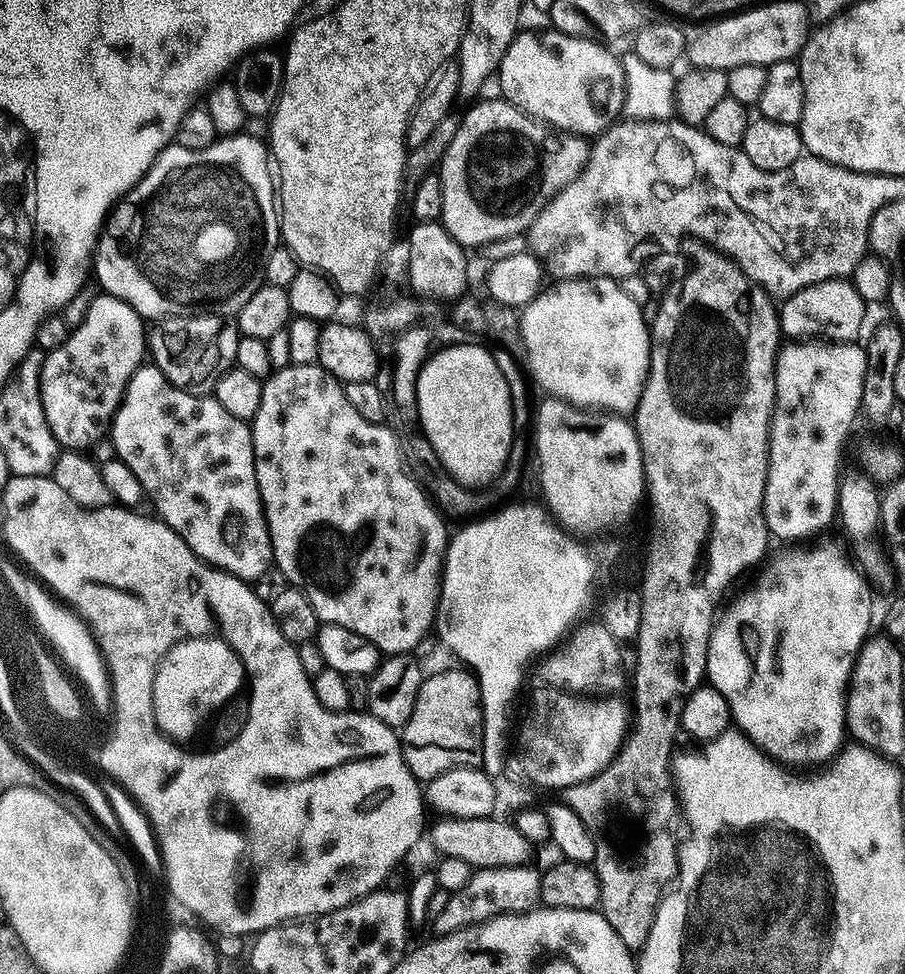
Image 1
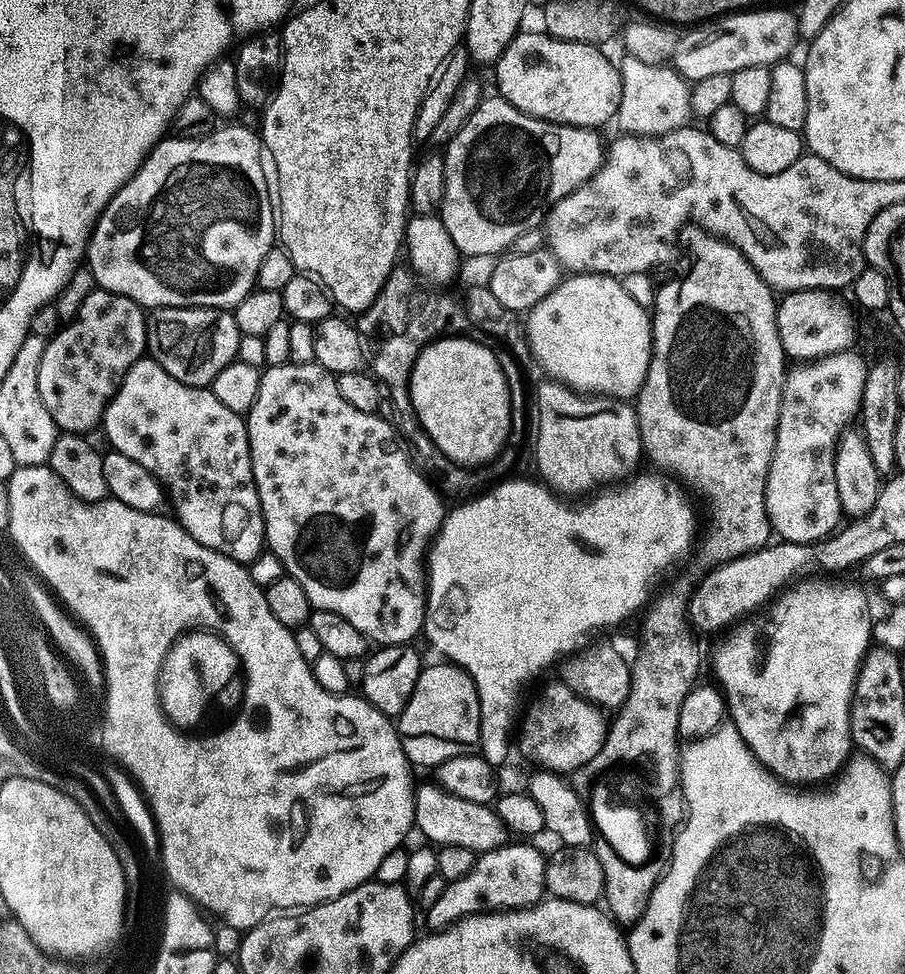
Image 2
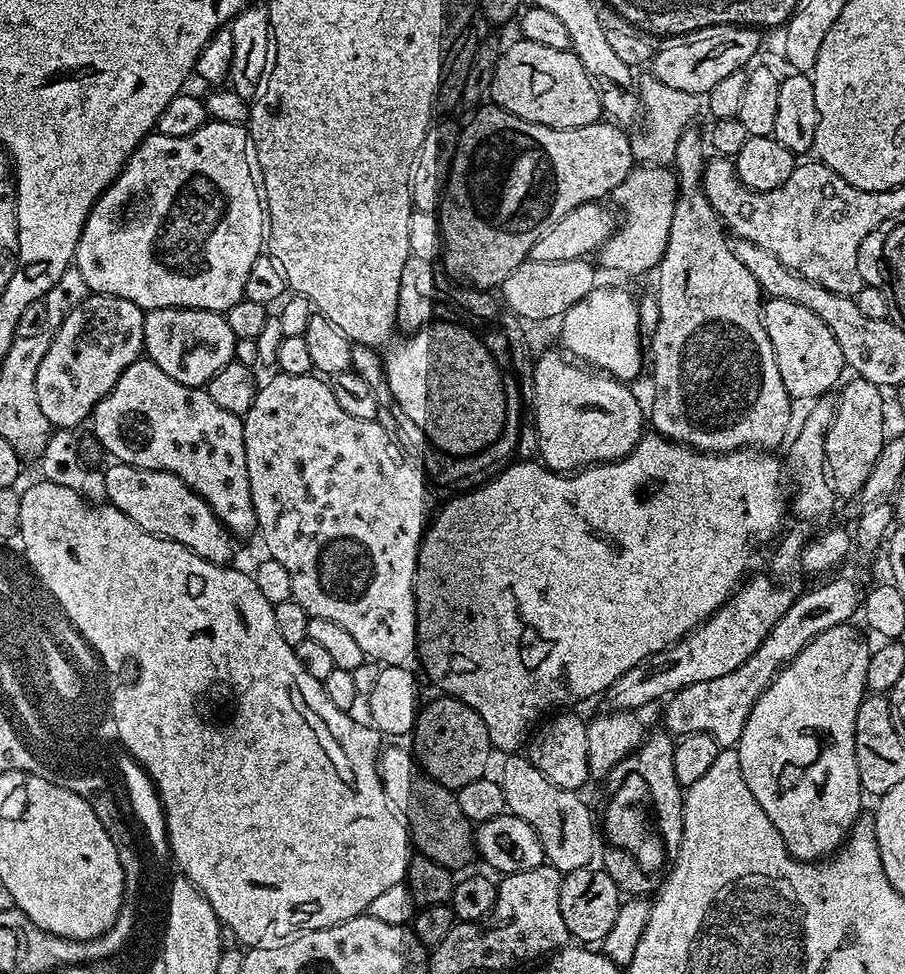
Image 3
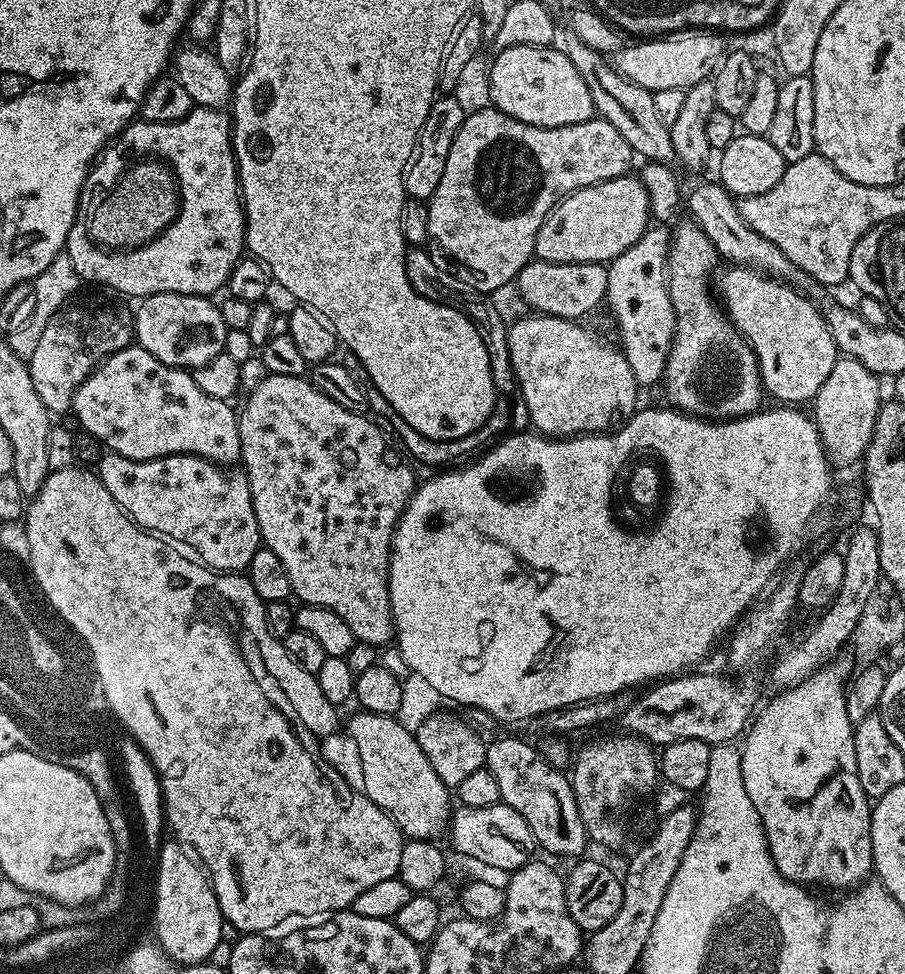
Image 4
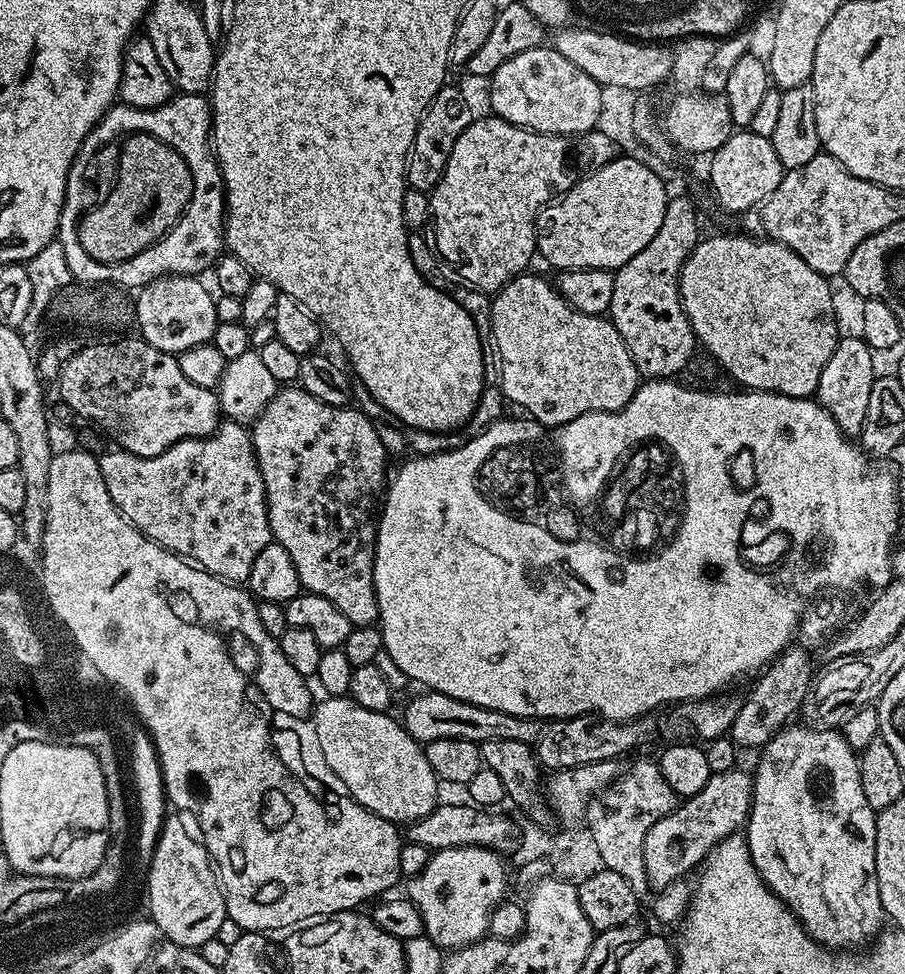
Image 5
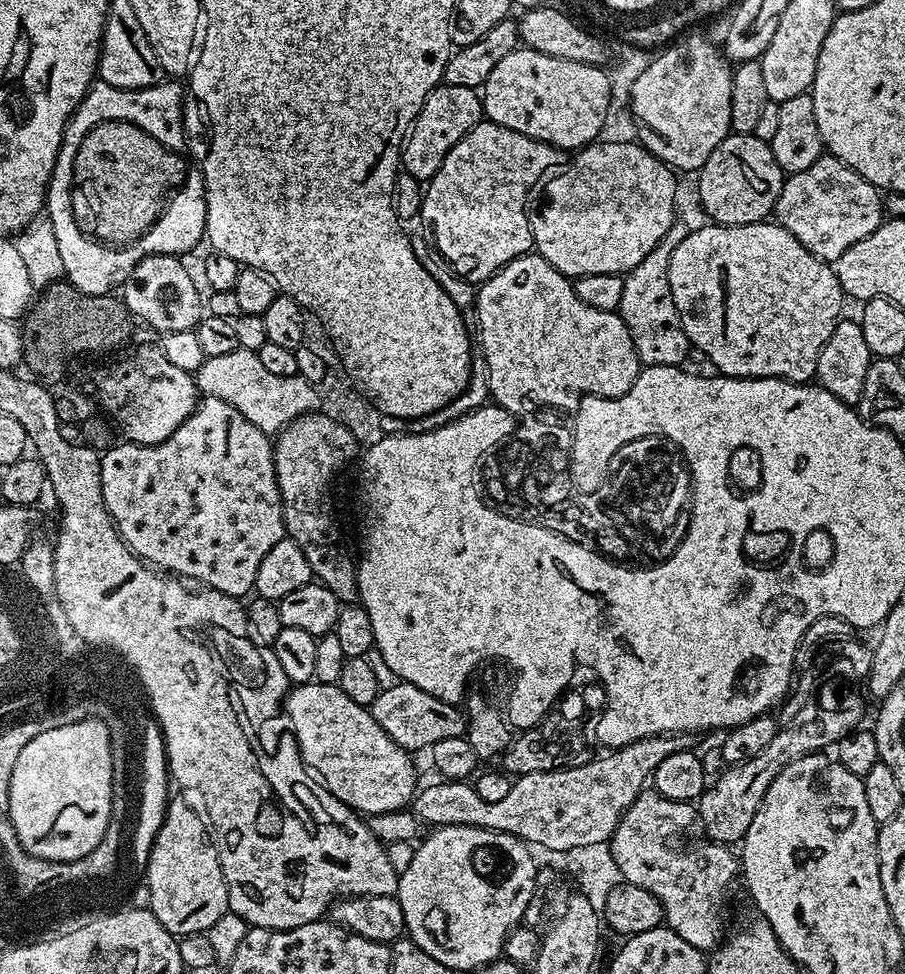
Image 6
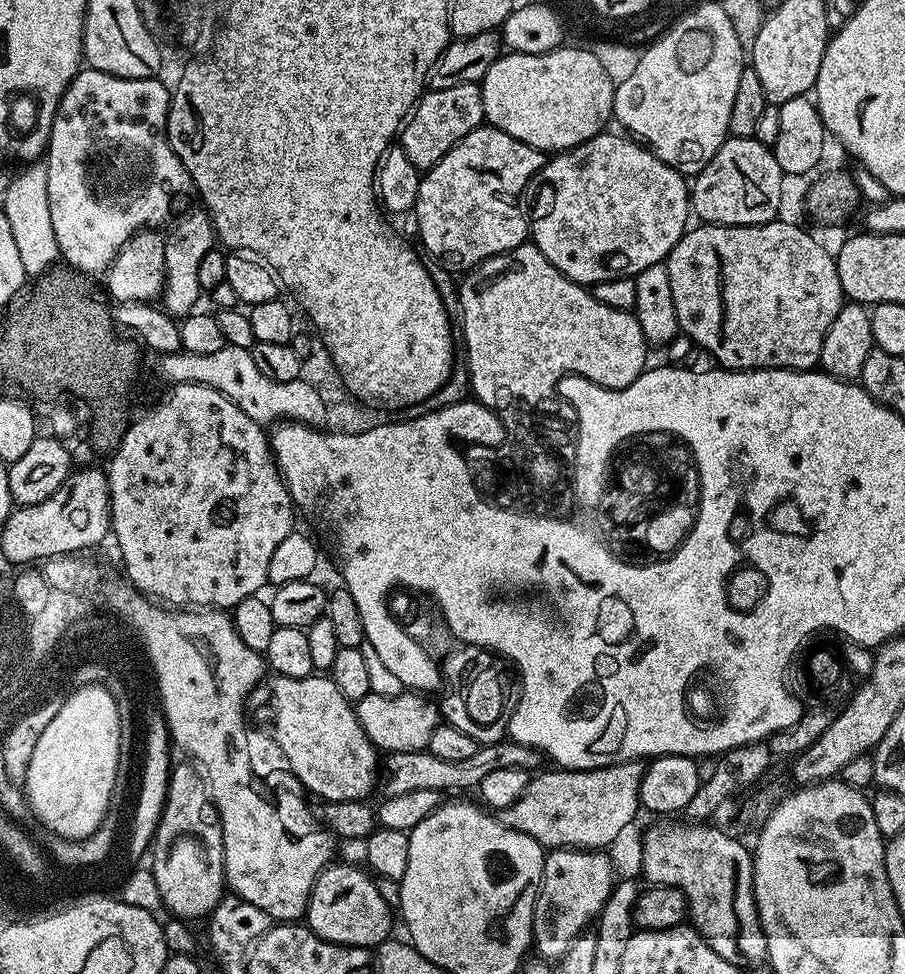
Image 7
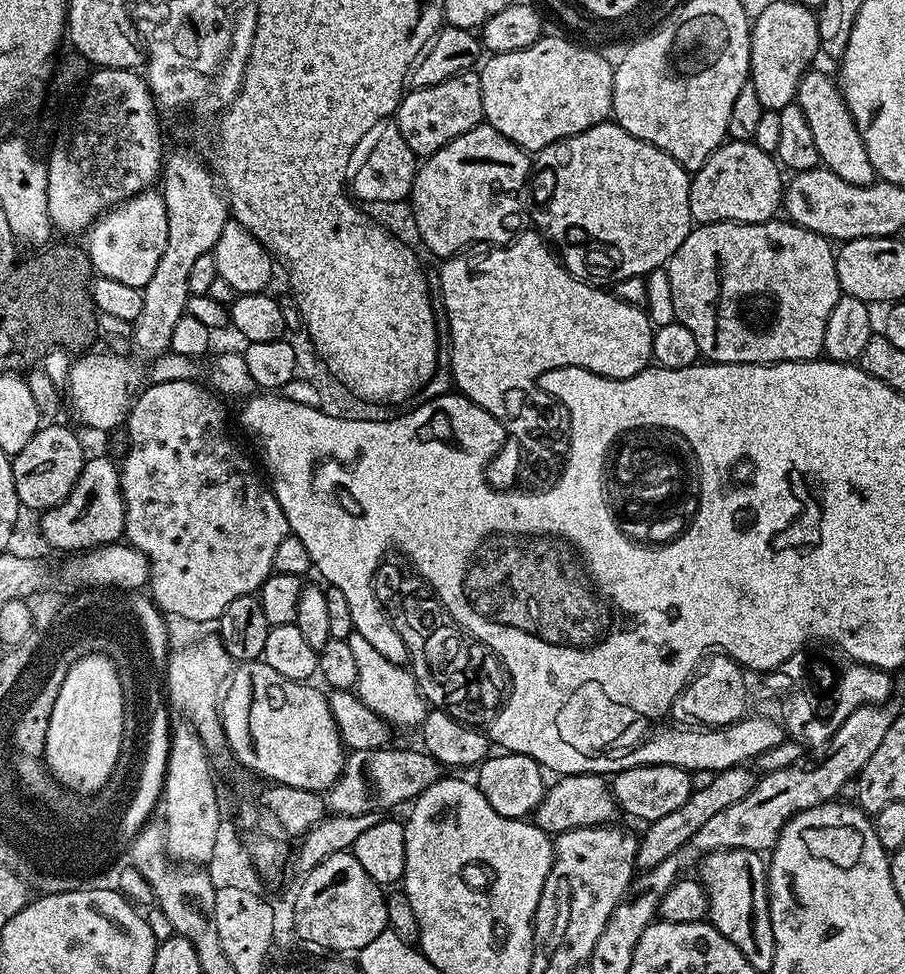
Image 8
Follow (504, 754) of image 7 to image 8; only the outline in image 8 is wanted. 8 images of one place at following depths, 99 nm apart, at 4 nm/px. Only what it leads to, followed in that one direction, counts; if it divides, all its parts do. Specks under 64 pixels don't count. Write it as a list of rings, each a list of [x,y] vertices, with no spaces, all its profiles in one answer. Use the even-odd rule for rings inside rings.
[[[371,748],[370,750],[349,751],[344,757],[344,768],[340,776],[326,789],[326,808],[329,813],[342,816],[357,816],[371,812],[384,812],[388,808],[396,808],[399,804],[407,805],[422,794],[434,782],[442,778],[442,765],[423,750],[415,752],[412,748]]]

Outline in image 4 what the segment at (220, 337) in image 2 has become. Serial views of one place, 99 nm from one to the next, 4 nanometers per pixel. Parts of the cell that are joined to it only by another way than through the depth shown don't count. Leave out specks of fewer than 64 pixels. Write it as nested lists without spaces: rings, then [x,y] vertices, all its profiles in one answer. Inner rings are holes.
[[[163,292],[153,296],[143,297],[140,304],[134,308],[134,340],[139,347],[145,348],[158,362],[166,366],[195,370],[210,362],[210,358],[218,358],[218,354],[226,346],[226,334],[228,327],[223,321],[219,307],[207,296],[195,296],[194,294],[174,294]]]

